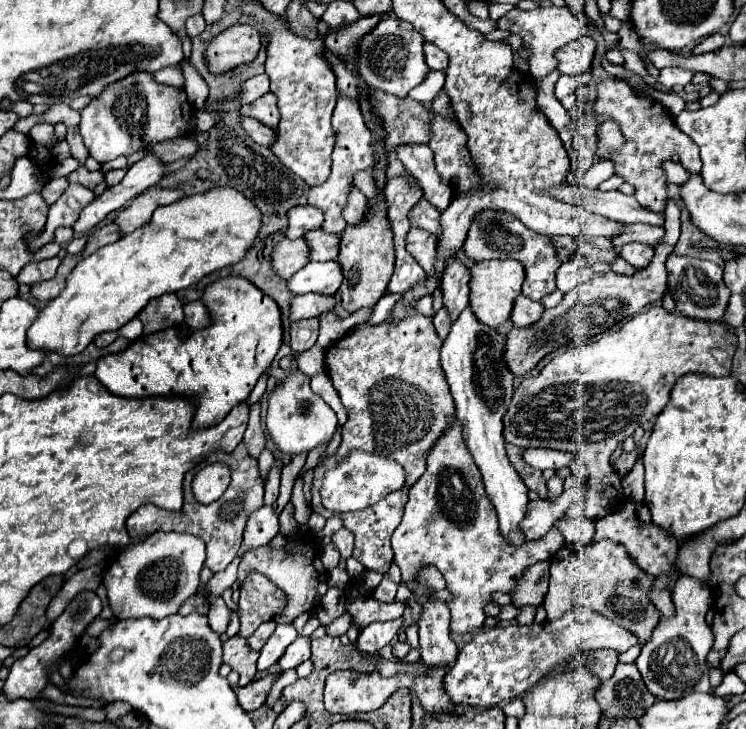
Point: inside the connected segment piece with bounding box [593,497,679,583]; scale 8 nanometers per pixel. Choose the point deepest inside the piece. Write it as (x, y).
(631, 527)

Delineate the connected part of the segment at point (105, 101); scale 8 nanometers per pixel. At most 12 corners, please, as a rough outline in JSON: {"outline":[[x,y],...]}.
{"outline":[[149,73],[109,85],[81,109],[89,155],[107,163],[179,137],[183,89]]}

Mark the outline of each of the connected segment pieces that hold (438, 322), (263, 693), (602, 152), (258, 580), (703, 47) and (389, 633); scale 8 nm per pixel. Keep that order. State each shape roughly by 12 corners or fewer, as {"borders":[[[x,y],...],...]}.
{"borders":[[[442,307],[433,318],[439,337],[444,341],[449,334],[451,320]],[[269,673],[235,689],[239,705],[255,711],[265,705],[281,673]],[[611,119],[597,127],[595,157],[611,157],[623,133]],[[251,573],[241,587],[239,637],[287,605],[267,577]],[[721,33],[701,41],[693,53],[719,51],[725,45]],[[401,619],[371,623],[359,633],[357,645],[377,653],[397,635]]]}

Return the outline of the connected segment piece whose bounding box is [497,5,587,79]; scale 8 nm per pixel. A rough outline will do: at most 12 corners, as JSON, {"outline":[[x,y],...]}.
{"outline":[[567,7],[511,9],[499,21],[531,49],[529,73],[547,77],[555,53],[587,33]]}

